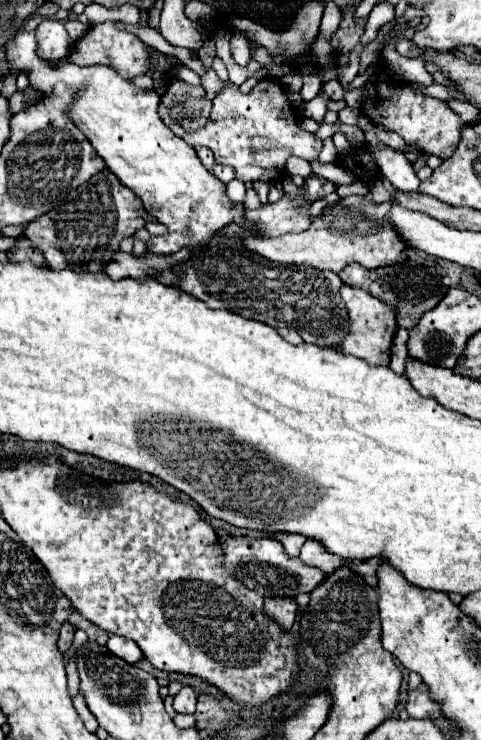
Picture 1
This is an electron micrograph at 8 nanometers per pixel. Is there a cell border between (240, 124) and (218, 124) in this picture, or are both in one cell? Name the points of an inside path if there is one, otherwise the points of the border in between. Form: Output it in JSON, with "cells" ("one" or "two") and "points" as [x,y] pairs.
{"cells":"one","points":[[219,128]]}

